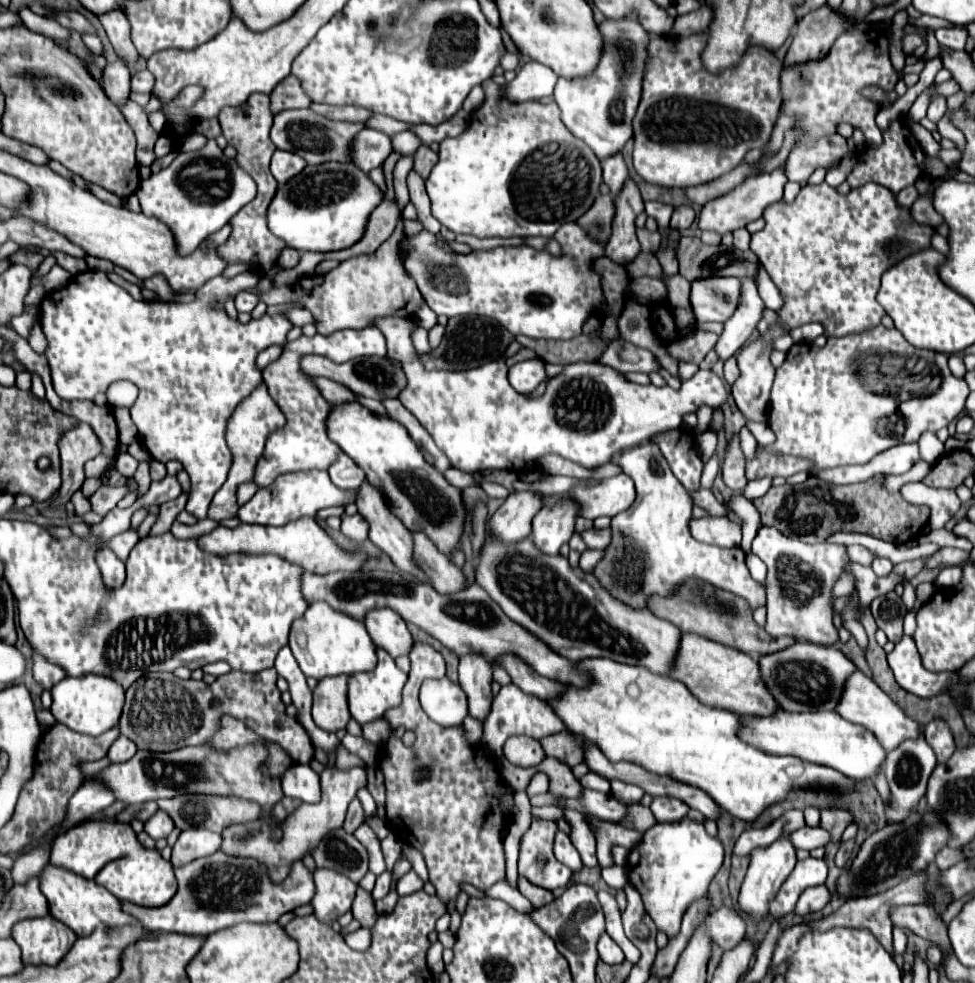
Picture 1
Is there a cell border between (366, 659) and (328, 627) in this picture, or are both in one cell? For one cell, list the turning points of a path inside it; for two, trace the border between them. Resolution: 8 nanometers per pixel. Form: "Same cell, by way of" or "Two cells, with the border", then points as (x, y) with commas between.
Same cell, by way of (341, 648)

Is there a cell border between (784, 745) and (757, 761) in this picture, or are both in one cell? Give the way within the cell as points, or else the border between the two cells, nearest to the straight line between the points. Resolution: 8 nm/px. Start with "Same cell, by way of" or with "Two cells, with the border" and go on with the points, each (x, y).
Two cells, with the border (740, 716), (737, 736), (744, 743), (752, 745), (752, 747), (768, 755), (794, 756), (808, 763), (831, 767), (853, 780)

